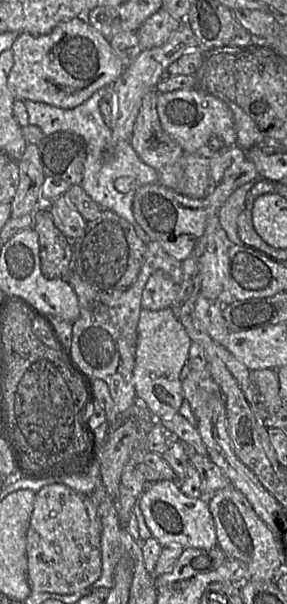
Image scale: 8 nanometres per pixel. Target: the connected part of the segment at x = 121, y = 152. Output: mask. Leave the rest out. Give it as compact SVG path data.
M113 85L100 88L89 99L73 109L62 109L30 100L25 100L23 103L28 112L29 123L38 126L45 136L59 131L73 131L86 140L88 155L81 186L102 208L112 210L126 219L139 238L148 243L150 241L148 234L134 217L133 202L138 189L159 182L159 172L142 161L130 140L117 141L113 147L109 147L112 141L112 129L106 124L99 107L100 100L107 93L113 93Z

